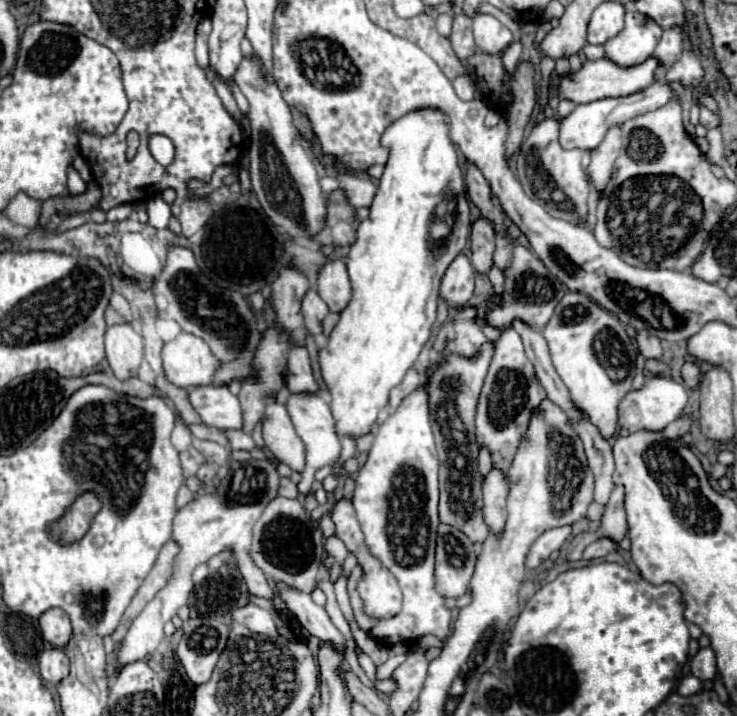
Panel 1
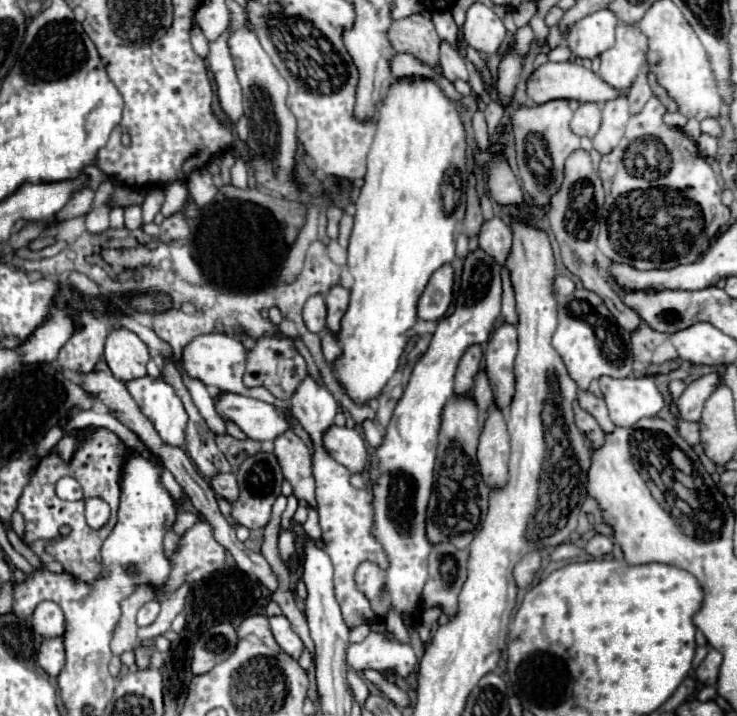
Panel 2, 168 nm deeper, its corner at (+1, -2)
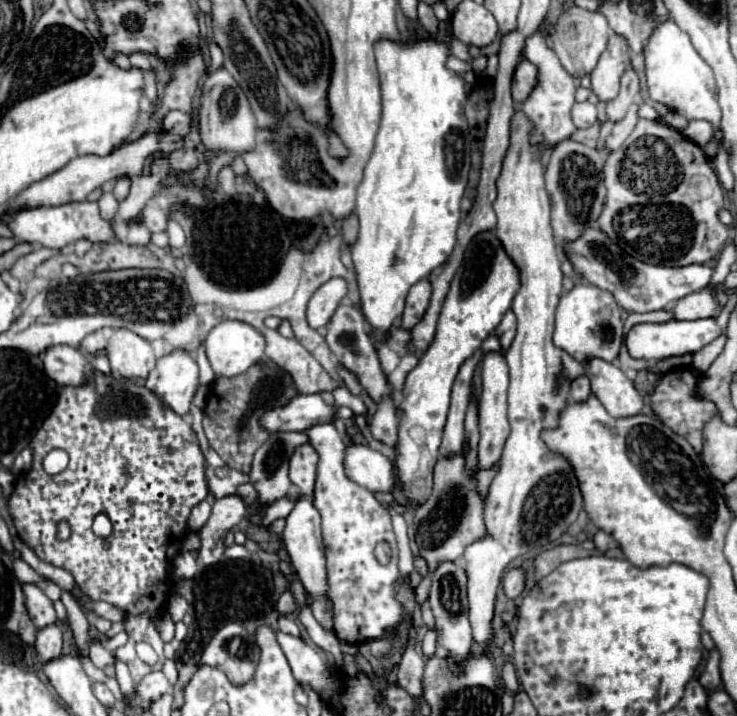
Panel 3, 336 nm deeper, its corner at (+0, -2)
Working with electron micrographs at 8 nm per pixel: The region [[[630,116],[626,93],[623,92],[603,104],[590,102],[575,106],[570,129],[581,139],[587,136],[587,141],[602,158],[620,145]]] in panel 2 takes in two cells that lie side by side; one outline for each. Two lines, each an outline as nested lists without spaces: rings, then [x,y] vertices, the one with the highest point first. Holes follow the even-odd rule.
[[[625,92],[602,104],[601,126],[597,135],[590,141],[593,148],[599,152],[599,158],[605,157],[620,145],[630,116],[632,114]]]
[[[595,102],[581,104],[574,108],[570,129],[581,139],[585,139],[584,136],[587,136],[587,141],[591,141],[597,135],[601,122],[602,104]]]

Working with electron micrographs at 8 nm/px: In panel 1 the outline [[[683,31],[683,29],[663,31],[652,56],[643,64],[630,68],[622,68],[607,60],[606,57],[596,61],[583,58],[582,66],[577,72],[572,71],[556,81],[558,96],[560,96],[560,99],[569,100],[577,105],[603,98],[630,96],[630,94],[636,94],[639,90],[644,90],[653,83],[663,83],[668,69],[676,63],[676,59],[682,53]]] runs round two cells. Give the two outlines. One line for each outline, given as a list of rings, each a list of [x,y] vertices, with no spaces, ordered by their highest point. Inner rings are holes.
[[[683,29],[665,30],[659,38],[658,46],[654,49],[651,58],[658,61],[658,67],[654,70],[654,83],[663,83],[666,73],[679,54],[682,53]]]
[[[606,57],[596,61],[583,58],[581,65],[577,72],[572,71],[556,81],[560,99],[569,100],[576,105],[603,98],[630,96],[630,94],[636,94],[639,90],[644,90],[644,88],[654,83],[654,70],[658,67],[658,61],[650,57],[643,64],[622,68],[607,60]]]

